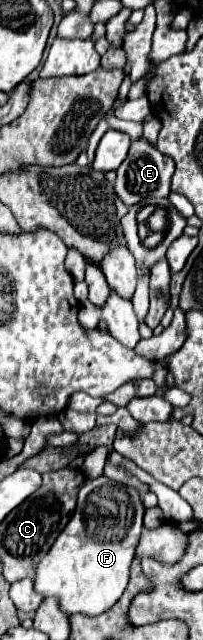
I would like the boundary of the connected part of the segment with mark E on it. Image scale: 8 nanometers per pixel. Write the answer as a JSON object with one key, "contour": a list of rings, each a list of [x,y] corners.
{"contour":[[[143,136],[131,140],[131,152],[127,154],[125,162],[117,168],[117,180],[113,184],[115,194],[123,200],[123,204],[133,206],[145,198],[165,198],[171,192],[171,176],[175,170],[173,158],[161,154],[151,142]]]}

